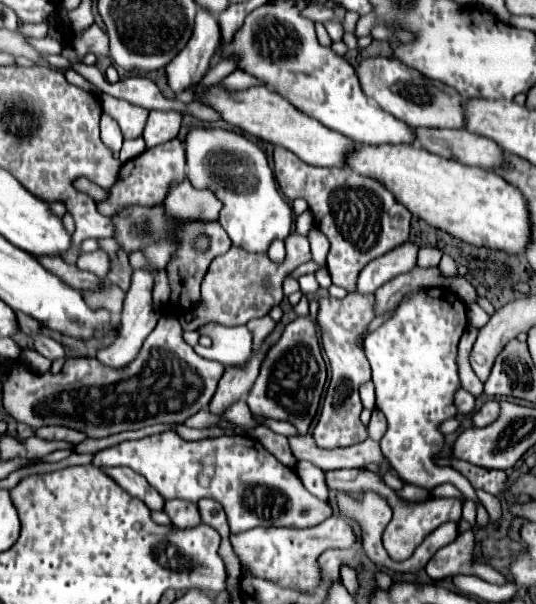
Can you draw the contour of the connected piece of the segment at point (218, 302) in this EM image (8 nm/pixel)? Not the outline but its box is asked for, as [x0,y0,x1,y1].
[179,231,312,331]

